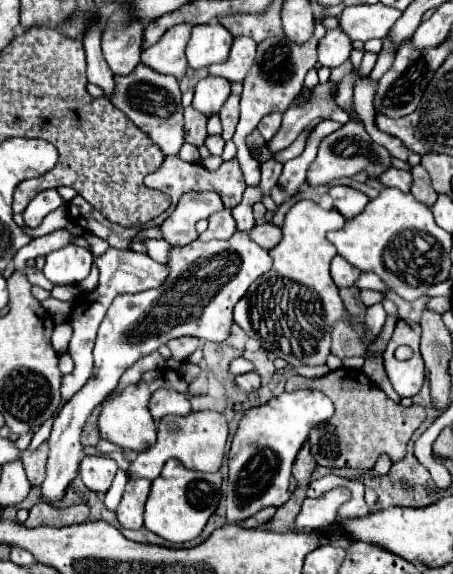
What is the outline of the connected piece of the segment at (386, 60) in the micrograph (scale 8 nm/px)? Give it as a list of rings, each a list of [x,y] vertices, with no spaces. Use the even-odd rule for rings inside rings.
[[[386,38],[384,40],[384,48],[378,54],[378,62],[376,62],[376,66],[374,66],[372,74],[370,74],[370,80],[376,80],[378,82],[382,78],[382,74],[392,66],[392,60],[394,60],[394,52],[390,50],[390,40]]]

